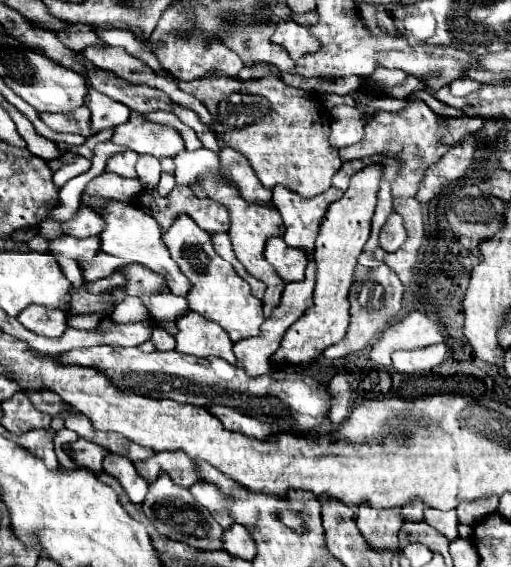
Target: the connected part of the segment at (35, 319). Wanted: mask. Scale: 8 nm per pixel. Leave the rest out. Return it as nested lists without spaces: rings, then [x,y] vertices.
[[[32,304],[22,310],[18,322],[40,336],[62,336],[68,328],[66,314],[62,310],[50,310],[38,304]]]

